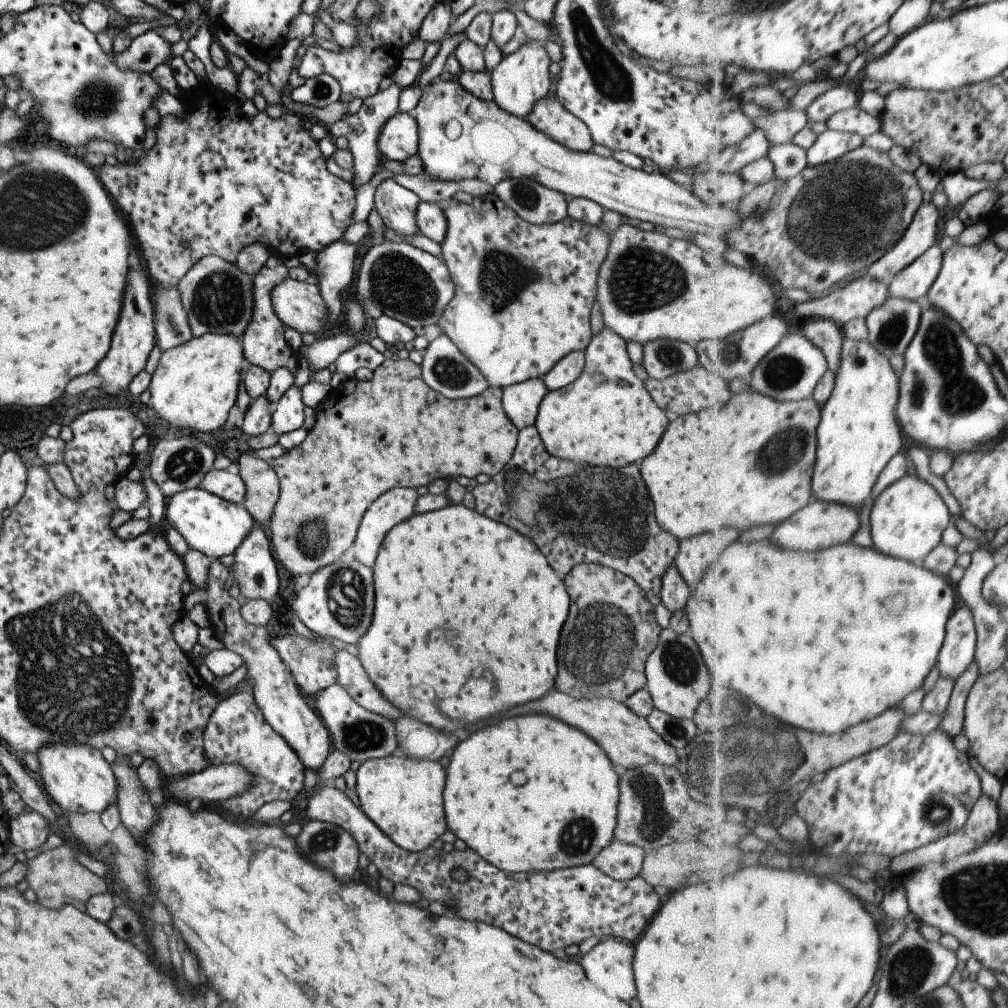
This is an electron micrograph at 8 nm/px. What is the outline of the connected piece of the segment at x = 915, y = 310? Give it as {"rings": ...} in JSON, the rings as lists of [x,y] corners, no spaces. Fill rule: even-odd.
{"rings":[[[889,296],[885,305],[874,308],[866,318],[870,330],[870,341],[889,358],[893,358],[895,354],[905,355],[911,341],[918,334],[925,306],[924,303],[914,300]]]}

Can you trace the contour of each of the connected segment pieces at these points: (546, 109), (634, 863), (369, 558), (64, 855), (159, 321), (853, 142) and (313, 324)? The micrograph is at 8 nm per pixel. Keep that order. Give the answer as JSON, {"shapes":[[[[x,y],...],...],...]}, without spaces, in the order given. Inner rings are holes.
{"shapes":[[[[543,97],[524,116],[535,130],[546,134],[555,142],[577,152],[591,151],[593,141],[587,127],[555,98]]],[[[615,839],[600,850],[591,863],[614,881],[626,881],[639,876],[643,857],[640,846]]],[[[393,487],[383,494],[380,494],[364,512],[362,519],[360,520],[353,544],[354,560],[358,563],[365,564],[365,566],[371,566],[375,556],[377,556],[377,550],[382,544],[382,540],[385,538],[387,532],[393,528],[396,524],[403,522],[410,516],[415,514],[414,506],[415,501],[419,494],[415,489],[409,487]]],[[[66,843],[57,848],[40,853],[32,859],[26,859],[26,876],[29,888],[36,894],[36,901],[48,909],[56,909],[63,905],[74,906],[79,912],[84,912],[90,896],[107,892],[110,889],[102,877],[91,873],[74,858],[76,850]]],[[[176,288],[156,289],[156,296],[152,298],[152,309],[156,345],[161,352],[187,342],[192,337]]],[[[827,129],[818,135],[815,144],[807,150],[807,164],[819,166],[858,149],[865,137],[857,133]]],[[[288,276],[273,287],[270,299],[279,320],[299,332],[323,338],[333,330],[326,330],[328,310],[319,294],[318,286],[294,281]]]]}

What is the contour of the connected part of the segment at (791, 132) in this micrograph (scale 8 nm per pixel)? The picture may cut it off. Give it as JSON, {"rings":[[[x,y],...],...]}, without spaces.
{"rings":[[[785,108],[754,120],[754,124],[766,130],[771,144],[776,145],[791,143],[798,132],[810,125],[810,120],[805,111]]]}

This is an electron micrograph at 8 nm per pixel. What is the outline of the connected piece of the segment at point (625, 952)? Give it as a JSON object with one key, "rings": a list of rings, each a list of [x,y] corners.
{"rings":[[[607,937],[589,952],[578,957],[587,978],[597,984],[597,988],[608,996],[629,1002],[636,996],[633,982],[632,958],[634,948],[627,941]]]}

